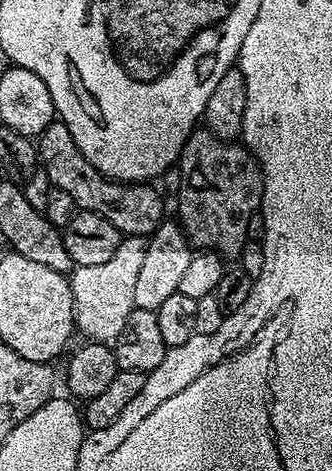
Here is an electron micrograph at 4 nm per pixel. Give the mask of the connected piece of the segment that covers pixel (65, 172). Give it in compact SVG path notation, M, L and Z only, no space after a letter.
M54 120L36 139L35 145L40 169L44 170L46 176L49 178L50 187L54 190L67 192L67 196L71 196L71 200L75 200L78 210L95 212L99 216L111 220L111 224L115 224L115 228L119 228L122 235L125 236L151 236L160 228L163 219L166 217L165 206L161 203L160 196L149 187L152 185L145 182L118 182L115 178L106 178L105 175L100 174L85 159L83 152L75 144L75 140L71 136L67 124L63 124L60 120Z

